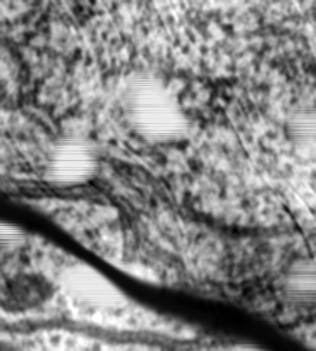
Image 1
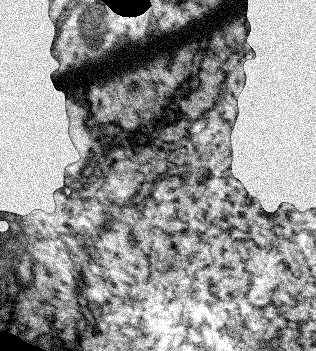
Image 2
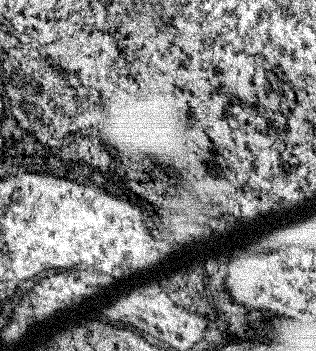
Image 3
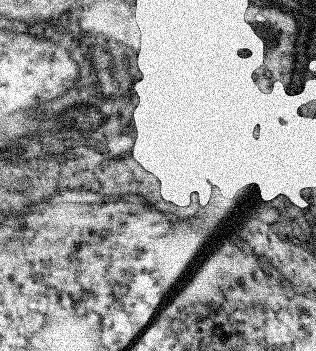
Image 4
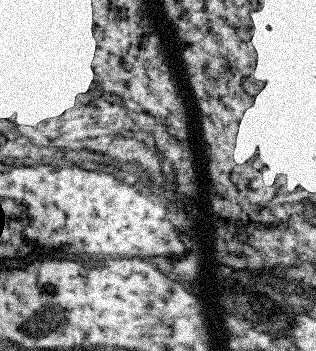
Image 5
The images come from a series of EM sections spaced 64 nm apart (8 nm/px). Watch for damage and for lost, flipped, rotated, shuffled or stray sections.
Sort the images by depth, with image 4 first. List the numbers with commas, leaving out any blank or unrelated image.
4, 3, 1, 5, 2

